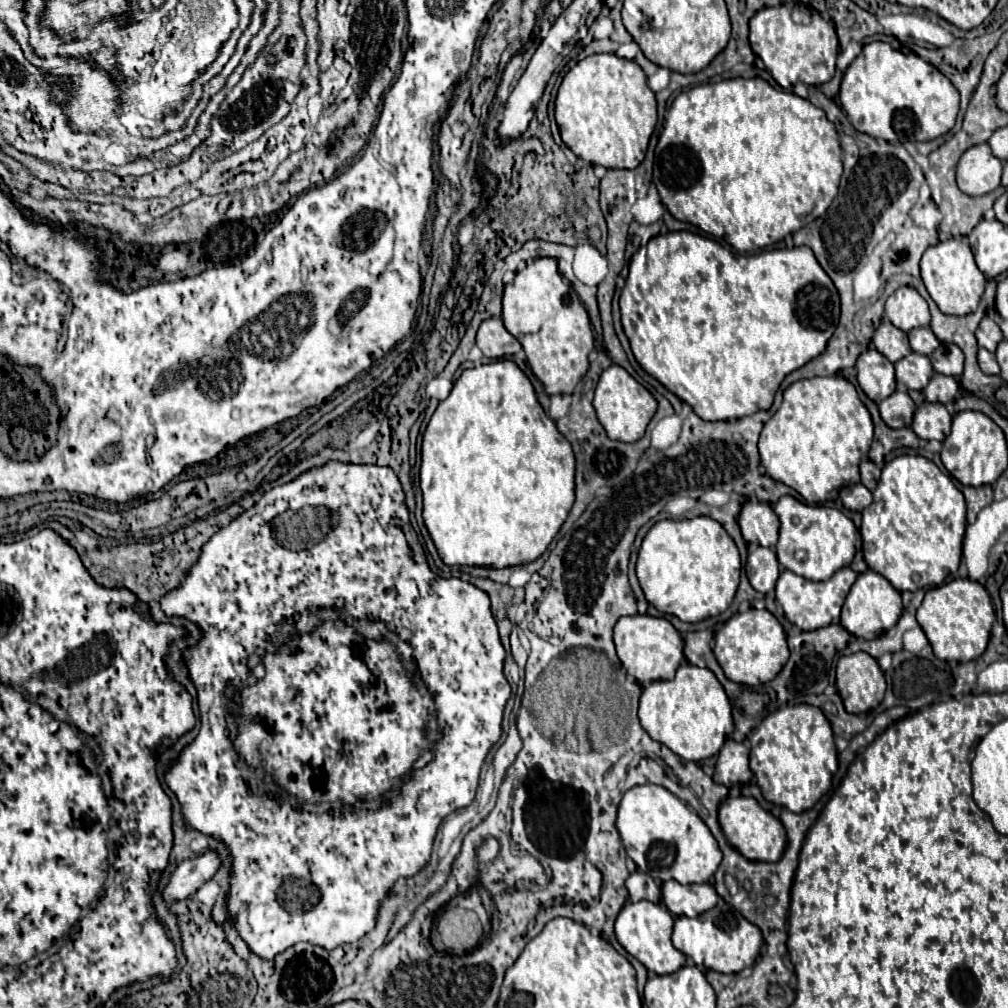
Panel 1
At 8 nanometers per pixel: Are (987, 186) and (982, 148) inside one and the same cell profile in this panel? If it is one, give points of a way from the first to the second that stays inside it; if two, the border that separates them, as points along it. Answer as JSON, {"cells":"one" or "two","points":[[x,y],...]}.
{"cells":"one","points":[[982,183]]}

